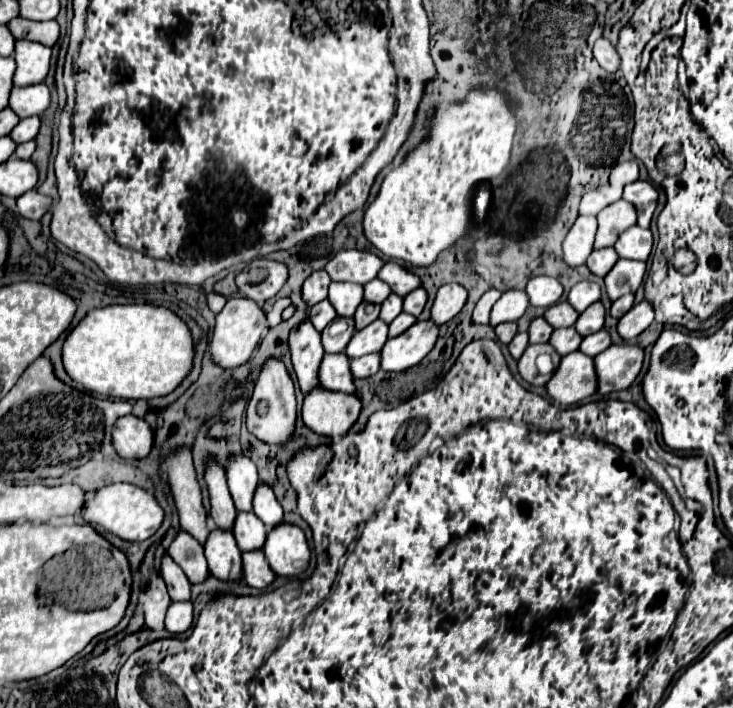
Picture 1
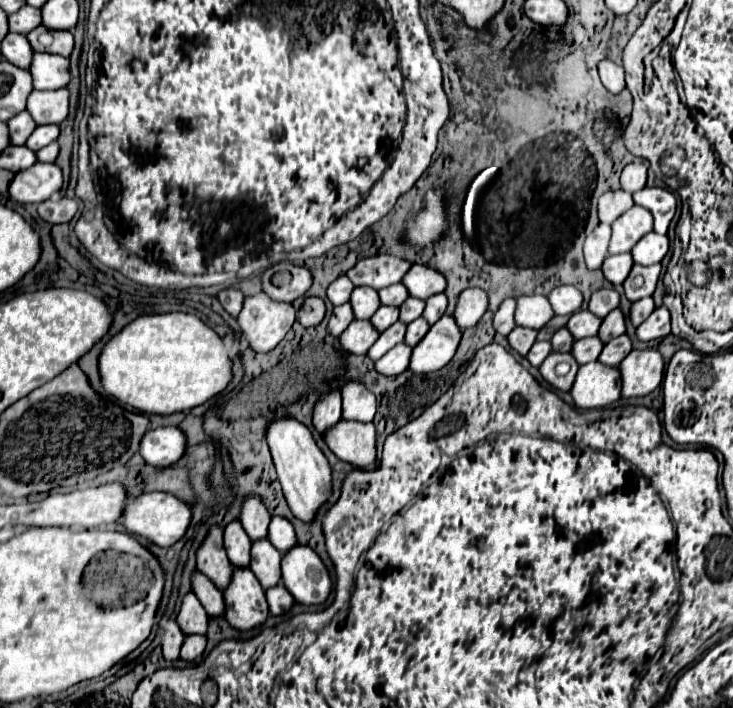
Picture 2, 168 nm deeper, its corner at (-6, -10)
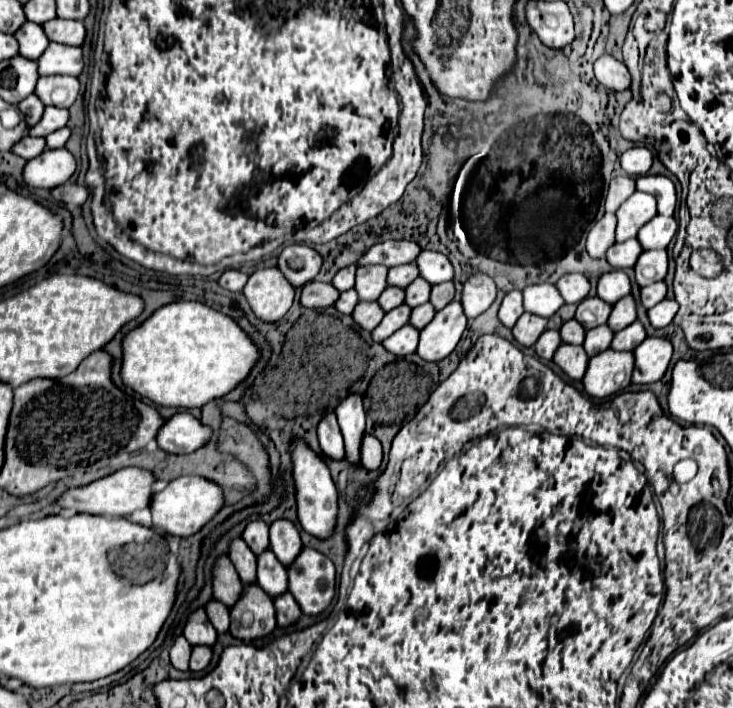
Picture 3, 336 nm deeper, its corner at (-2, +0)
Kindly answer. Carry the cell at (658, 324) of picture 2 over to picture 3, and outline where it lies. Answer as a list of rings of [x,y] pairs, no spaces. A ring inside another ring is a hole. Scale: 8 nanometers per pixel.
[[[666,298],[666,300],[662,300],[660,304],[656,304],[654,308],[648,310],[648,318],[650,318],[654,328],[664,328],[674,320],[676,312],[678,312],[678,302]]]

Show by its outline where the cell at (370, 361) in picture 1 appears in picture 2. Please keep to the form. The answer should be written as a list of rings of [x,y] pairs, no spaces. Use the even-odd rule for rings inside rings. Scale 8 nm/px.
[[[396,344],[390,352],[386,352],[380,360],[374,362],[374,368],[382,376],[398,376],[408,368],[412,348],[406,344]]]

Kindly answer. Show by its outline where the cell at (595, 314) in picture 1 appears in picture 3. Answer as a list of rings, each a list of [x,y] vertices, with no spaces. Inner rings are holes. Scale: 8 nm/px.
[[[624,296],[614,304],[614,310],[608,318],[608,326],[618,332],[626,326],[630,326],[636,320],[636,300],[632,296]]]

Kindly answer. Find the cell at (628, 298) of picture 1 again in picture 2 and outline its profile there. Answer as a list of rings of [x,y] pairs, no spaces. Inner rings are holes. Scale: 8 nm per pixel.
[[[642,298],[642,300],[634,302],[634,304],[630,306],[630,322],[632,322],[634,326],[638,326],[640,322],[644,322],[644,320],[650,316],[652,310],[654,310],[654,300],[652,300],[652,298]]]

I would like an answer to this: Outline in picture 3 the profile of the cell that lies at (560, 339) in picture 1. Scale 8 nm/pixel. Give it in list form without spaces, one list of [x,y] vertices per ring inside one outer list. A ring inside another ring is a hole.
[[[596,326],[596,328],[588,330],[582,346],[586,348],[588,356],[596,356],[598,352],[604,352],[610,348],[612,338],[614,338],[614,332],[608,326]]]

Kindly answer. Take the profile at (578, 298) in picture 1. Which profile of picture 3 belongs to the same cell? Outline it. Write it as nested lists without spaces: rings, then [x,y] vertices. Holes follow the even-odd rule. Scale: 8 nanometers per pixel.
[[[624,270],[606,272],[606,274],[598,280],[598,296],[600,296],[602,300],[606,300],[608,304],[616,304],[620,298],[628,296],[630,290],[632,290],[630,278],[626,276]]]

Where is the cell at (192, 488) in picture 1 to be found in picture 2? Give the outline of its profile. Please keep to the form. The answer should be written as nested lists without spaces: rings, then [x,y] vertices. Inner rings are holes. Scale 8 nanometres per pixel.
[[[210,526],[204,542],[196,550],[196,566],[200,572],[204,572],[220,590],[226,588],[230,582],[232,566],[226,556],[224,544],[222,544],[222,528]]]

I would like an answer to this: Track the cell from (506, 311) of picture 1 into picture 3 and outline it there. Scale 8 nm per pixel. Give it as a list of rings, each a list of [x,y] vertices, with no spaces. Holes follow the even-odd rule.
[[[556,284],[526,286],[522,294],[524,294],[524,310],[530,314],[538,314],[542,318],[550,318],[564,304],[564,300],[558,294]]]

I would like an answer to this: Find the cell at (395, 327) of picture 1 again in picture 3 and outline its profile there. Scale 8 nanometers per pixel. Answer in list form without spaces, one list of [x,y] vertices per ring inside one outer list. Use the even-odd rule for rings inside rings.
[[[426,302],[426,304],[422,304],[422,306],[418,306],[418,308],[414,308],[414,310],[412,310],[410,324],[412,324],[414,328],[422,330],[426,324],[430,324],[430,320],[434,318],[434,314],[436,314],[434,306],[432,306],[430,302]]]

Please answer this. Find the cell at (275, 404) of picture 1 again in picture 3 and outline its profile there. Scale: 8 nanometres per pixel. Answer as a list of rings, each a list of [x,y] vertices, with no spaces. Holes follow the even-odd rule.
[[[304,440],[294,442],[292,464],[294,464],[294,480],[296,480],[298,520],[308,534],[320,540],[328,540],[334,534],[336,518],[338,518],[338,492],[330,478],[330,470],[326,462],[316,452],[312,452]]]

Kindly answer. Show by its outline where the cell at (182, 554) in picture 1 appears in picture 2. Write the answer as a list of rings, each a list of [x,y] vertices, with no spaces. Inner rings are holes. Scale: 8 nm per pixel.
[[[198,570],[192,572],[190,582],[192,582],[194,594],[202,602],[208,616],[222,616],[224,614],[224,598],[222,598],[222,592],[216,588],[216,584],[210,582],[208,576],[202,576],[202,572],[198,572]]]

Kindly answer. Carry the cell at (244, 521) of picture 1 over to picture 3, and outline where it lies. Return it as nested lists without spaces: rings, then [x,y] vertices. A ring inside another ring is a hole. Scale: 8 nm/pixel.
[[[266,550],[258,556],[258,586],[270,598],[278,598],[278,594],[288,592],[286,568],[278,562],[272,550]]]

